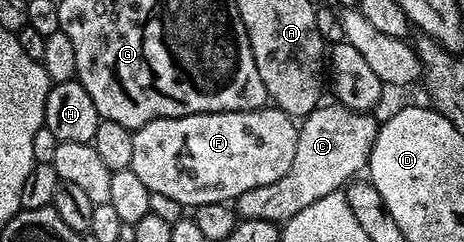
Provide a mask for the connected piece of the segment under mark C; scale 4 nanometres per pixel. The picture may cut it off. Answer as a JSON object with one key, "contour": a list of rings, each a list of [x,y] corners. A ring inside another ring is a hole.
{"contour":[[[331,102],[319,103],[318,107],[313,108],[306,117],[298,124],[298,141],[296,142],[296,154],[292,158],[292,166],[288,166],[288,174],[276,182],[268,182],[268,186],[260,186],[240,194],[232,201],[232,208],[241,219],[244,220],[263,220],[282,226],[287,220],[291,220],[304,206],[312,206],[320,198],[328,194],[339,191],[348,181],[359,175],[358,172],[367,167],[372,146],[376,142],[380,124],[376,119],[373,120],[369,111],[354,111],[344,105]]]}

